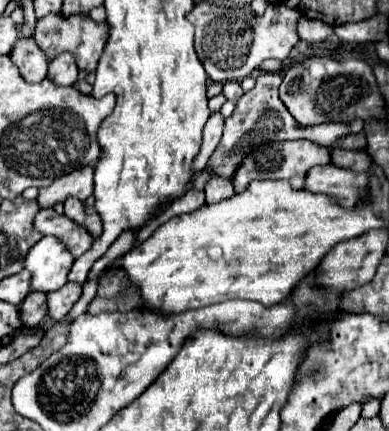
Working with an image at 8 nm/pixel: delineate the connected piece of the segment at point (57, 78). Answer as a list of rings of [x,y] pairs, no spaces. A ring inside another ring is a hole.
[[[60,54],[50,62],[48,78],[58,86],[72,86],[78,80],[78,66],[72,54]]]

